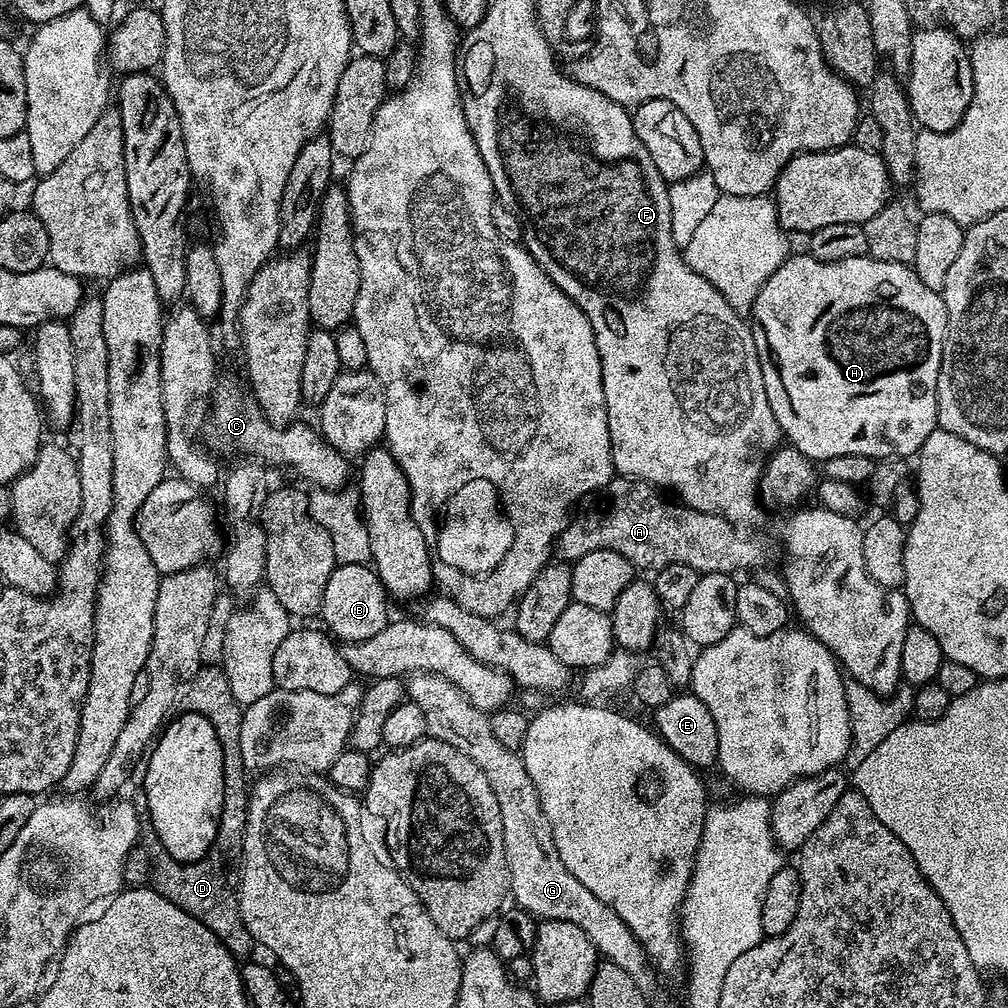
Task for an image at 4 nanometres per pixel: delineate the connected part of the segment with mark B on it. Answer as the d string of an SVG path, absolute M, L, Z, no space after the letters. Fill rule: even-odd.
M337 564L330 574L330 582L326 582L326 594L322 594L322 606L319 619L324 620L323 627L337 641L344 644L362 642L366 638L374 638L378 630L388 624L390 597L384 589L375 567L368 564Z

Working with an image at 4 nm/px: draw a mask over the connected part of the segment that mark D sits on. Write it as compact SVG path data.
M201 666L191 680L180 689L179 703L205 716L210 726L214 726L214 734L218 734L218 742L222 746L224 801L220 811L220 829L216 831L208 855L203 856L202 859L195 862L174 859L162 846L152 825L152 819L148 817L148 799L144 797L143 787L136 786L136 789L130 793L130 799L140 819L139 843L146 848L152 867L150 887L158 894L162 894L162 898L174 902L174 906L186 910L186 914L198 918L198 922L205 924L228 947L233 956L243 958L251 954L254 941L250 930L246 930L242 922L237 881L233 873L232 876L228 873L231 868L233 871L240 855L240 848L244 844L244 827L250 795L249 781L244 781L246 769L241 749L242 706L234 698L234 690L230 690L230 682L226 678L223 667L220 666L216 668Z

